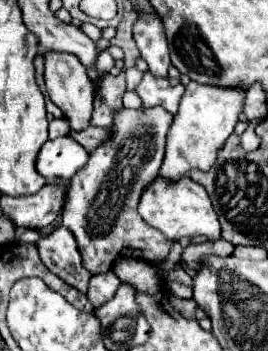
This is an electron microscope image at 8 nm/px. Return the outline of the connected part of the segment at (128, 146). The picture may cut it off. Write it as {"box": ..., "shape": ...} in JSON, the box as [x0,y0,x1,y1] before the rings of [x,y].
{"box":[62,106,174,274],"shape":[[[160,106],[148,110],[122,108],[116,112],[116,120],[112,124],[112,128],[116,128],[112,144],[96,148],[90,154],[88,164],[70,180],[62,208],[62,224],[74,234],[82,264],[90,274],[110,270],[114,260],[120,256],[142,258],[146,262],[158,262],[168,256],[172,242],[164,240],[160,232],[144,224],[136,206],[140,192],[160,172],[166,134],[172,120],[174,116]]]}

